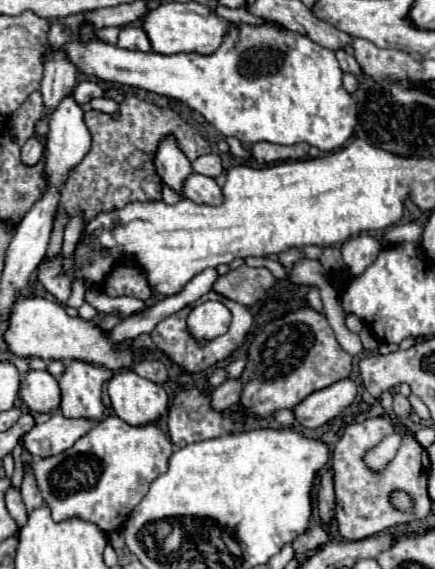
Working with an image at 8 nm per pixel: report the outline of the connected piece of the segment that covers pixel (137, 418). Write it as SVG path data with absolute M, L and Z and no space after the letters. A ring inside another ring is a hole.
M134 370L114 374L108 382L108 396L116 416L132 426L158 422L158 418L168 412L166 390L140 378Z

